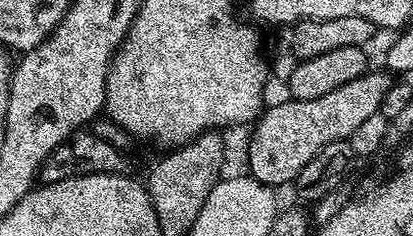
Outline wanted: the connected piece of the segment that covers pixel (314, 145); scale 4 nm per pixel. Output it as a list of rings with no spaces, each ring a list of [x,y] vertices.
[[[371,69],[366,75],[344,83],[323,97],[312,100],[288,98],[287,103],[268,106],[254,124],[255,132],[247,143],[246,170],[251,178],[272,189],[294,184],[301,169],[305,169],[325,145],[347,141],[361,121],[379,113],[381,101],[385,101],[385,93],[389,93],[392,82],[392,76],[386,70]]]

